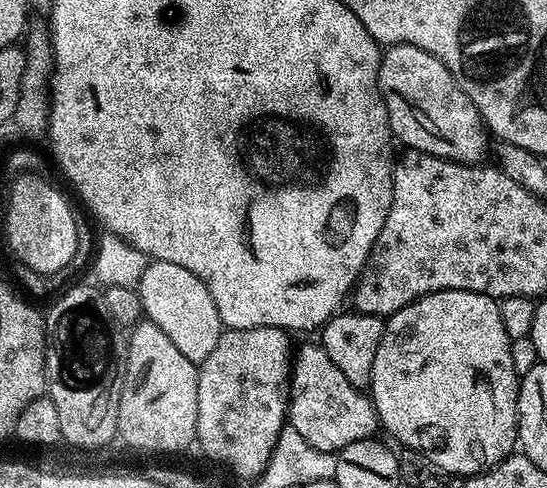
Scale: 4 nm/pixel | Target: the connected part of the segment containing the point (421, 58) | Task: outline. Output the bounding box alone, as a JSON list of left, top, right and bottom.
[378,44,490,163]

